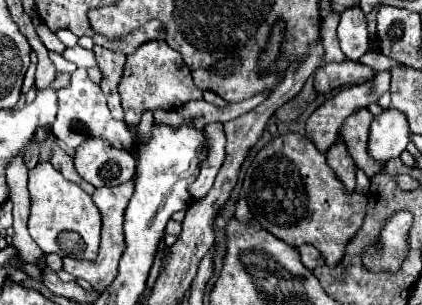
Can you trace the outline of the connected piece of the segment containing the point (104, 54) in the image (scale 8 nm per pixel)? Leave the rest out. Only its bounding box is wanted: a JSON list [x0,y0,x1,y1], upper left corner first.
[93,47,127,119]

